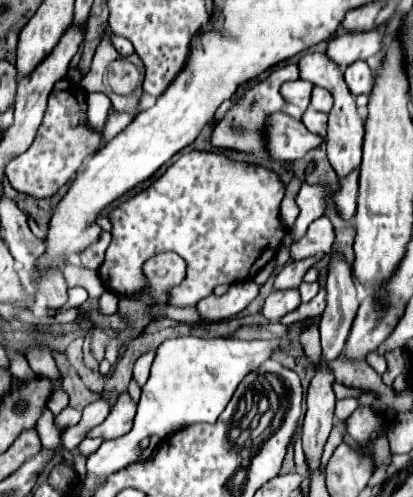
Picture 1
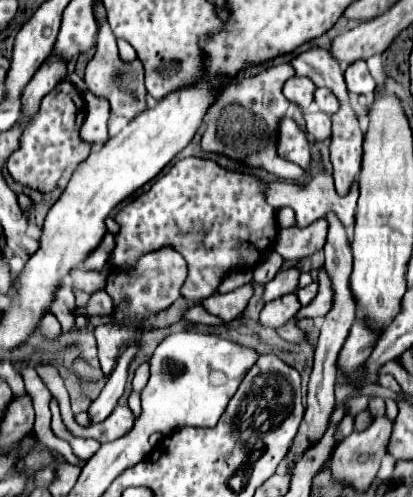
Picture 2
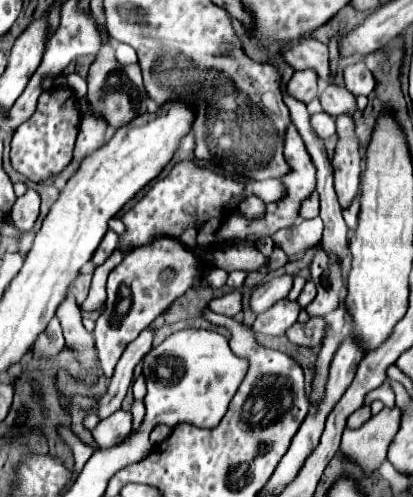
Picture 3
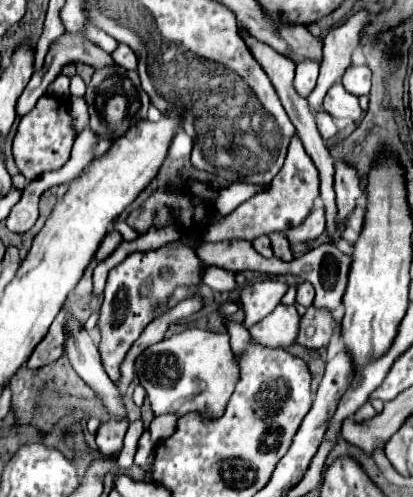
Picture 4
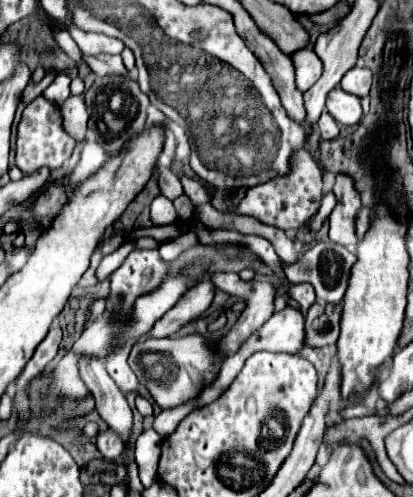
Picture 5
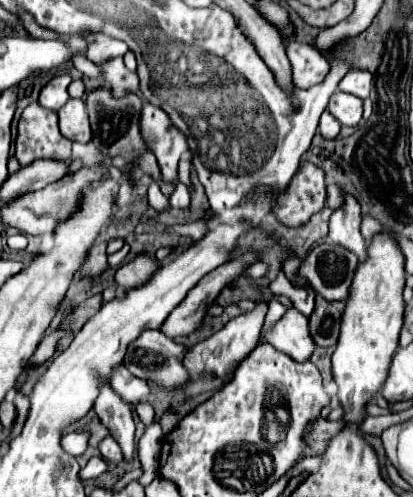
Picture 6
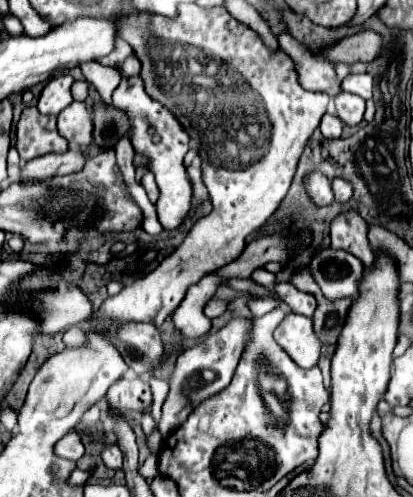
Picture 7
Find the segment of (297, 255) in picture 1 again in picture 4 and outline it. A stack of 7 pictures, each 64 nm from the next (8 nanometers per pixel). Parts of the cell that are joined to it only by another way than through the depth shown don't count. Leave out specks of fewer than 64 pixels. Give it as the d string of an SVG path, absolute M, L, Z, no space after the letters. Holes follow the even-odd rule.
M316 208L300 226L286 230L286 238L288 238L290 246L294 246L298 242L308 242L308 240L318 238L324 232L324 226L326 226L324 212L320 212L320 208Z

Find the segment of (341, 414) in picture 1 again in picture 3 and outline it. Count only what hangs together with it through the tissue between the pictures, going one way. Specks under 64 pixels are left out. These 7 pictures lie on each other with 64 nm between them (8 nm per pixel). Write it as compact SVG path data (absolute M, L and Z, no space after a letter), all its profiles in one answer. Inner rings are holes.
M382 384L380 388L368 392L365 396L364 405L370 406L374 400L382 400L384 406L392 408L394 406L394 392L392 392L392 388L388 384Z

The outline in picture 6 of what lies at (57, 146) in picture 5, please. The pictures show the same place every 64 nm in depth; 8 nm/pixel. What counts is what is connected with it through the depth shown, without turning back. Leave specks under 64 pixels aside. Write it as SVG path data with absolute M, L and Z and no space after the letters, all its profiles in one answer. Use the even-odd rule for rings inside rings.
M30 102L18 122L16 160L20 166L30 166L36 160L70 160L72 140L64 138L58 130L58 114Z

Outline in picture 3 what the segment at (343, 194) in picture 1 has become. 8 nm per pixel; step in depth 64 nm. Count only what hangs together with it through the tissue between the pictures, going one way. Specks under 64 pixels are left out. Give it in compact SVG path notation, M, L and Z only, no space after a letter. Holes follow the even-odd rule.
M260 180L260 182L252 182L252 194L256 194L258 198L262 198L264 202L276 202L284 196L284 186L280 180ZM314 190L310 194L310 198L306 198L304 202L300 202L300 220L308 220L308 218L314 218L318 216L318 192ZM354 196L352 204L350 204L346 210L342 210L342 216L344 216L344 220L346 220L346 226L348 226L350 230L354 230L354 228L356 228L358 210L360 210L360 202L358 202L358 196Z

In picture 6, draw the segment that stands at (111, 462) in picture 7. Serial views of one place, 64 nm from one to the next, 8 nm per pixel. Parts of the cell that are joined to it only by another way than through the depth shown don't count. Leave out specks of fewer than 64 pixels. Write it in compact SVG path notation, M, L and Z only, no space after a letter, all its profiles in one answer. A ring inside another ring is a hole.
M106 436L106 438L98 444L98 450L100 450L102 458L106 458L108 462L118 464L118 462L122 460L122 450L120 450L120 446L116 444L116 440L114 440L112 436Z

